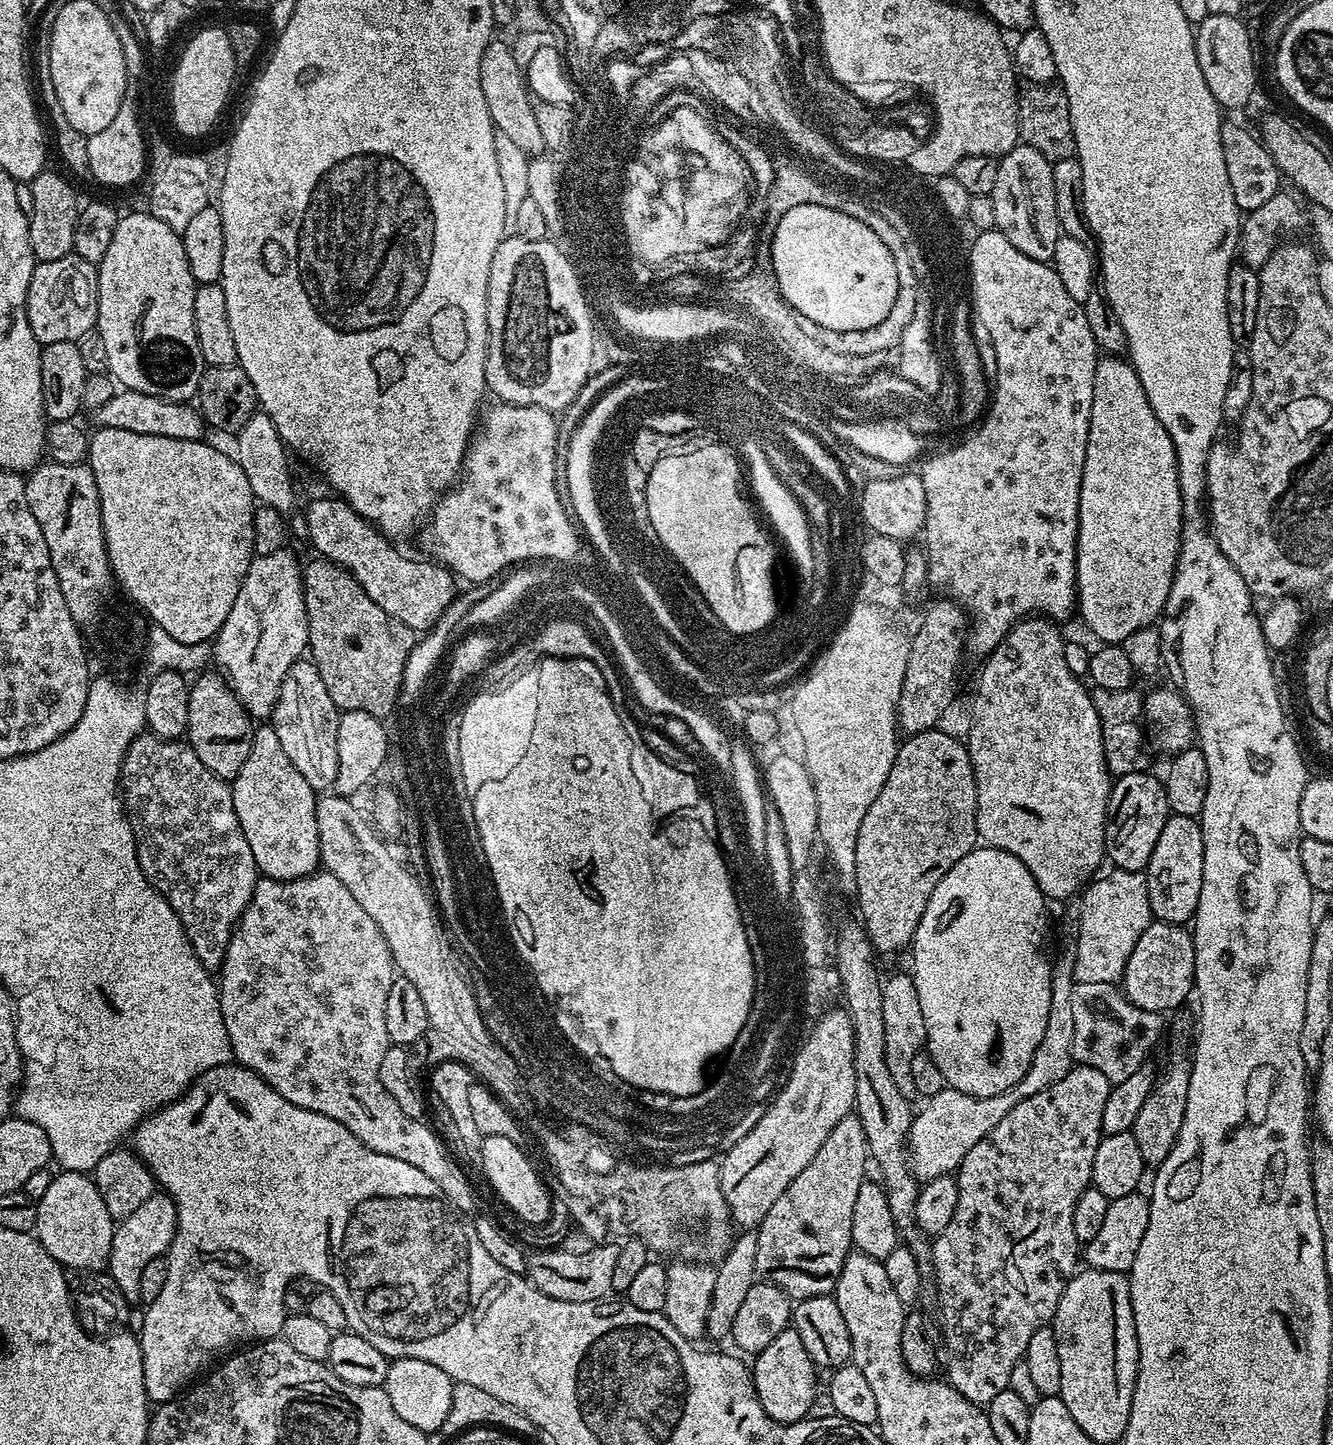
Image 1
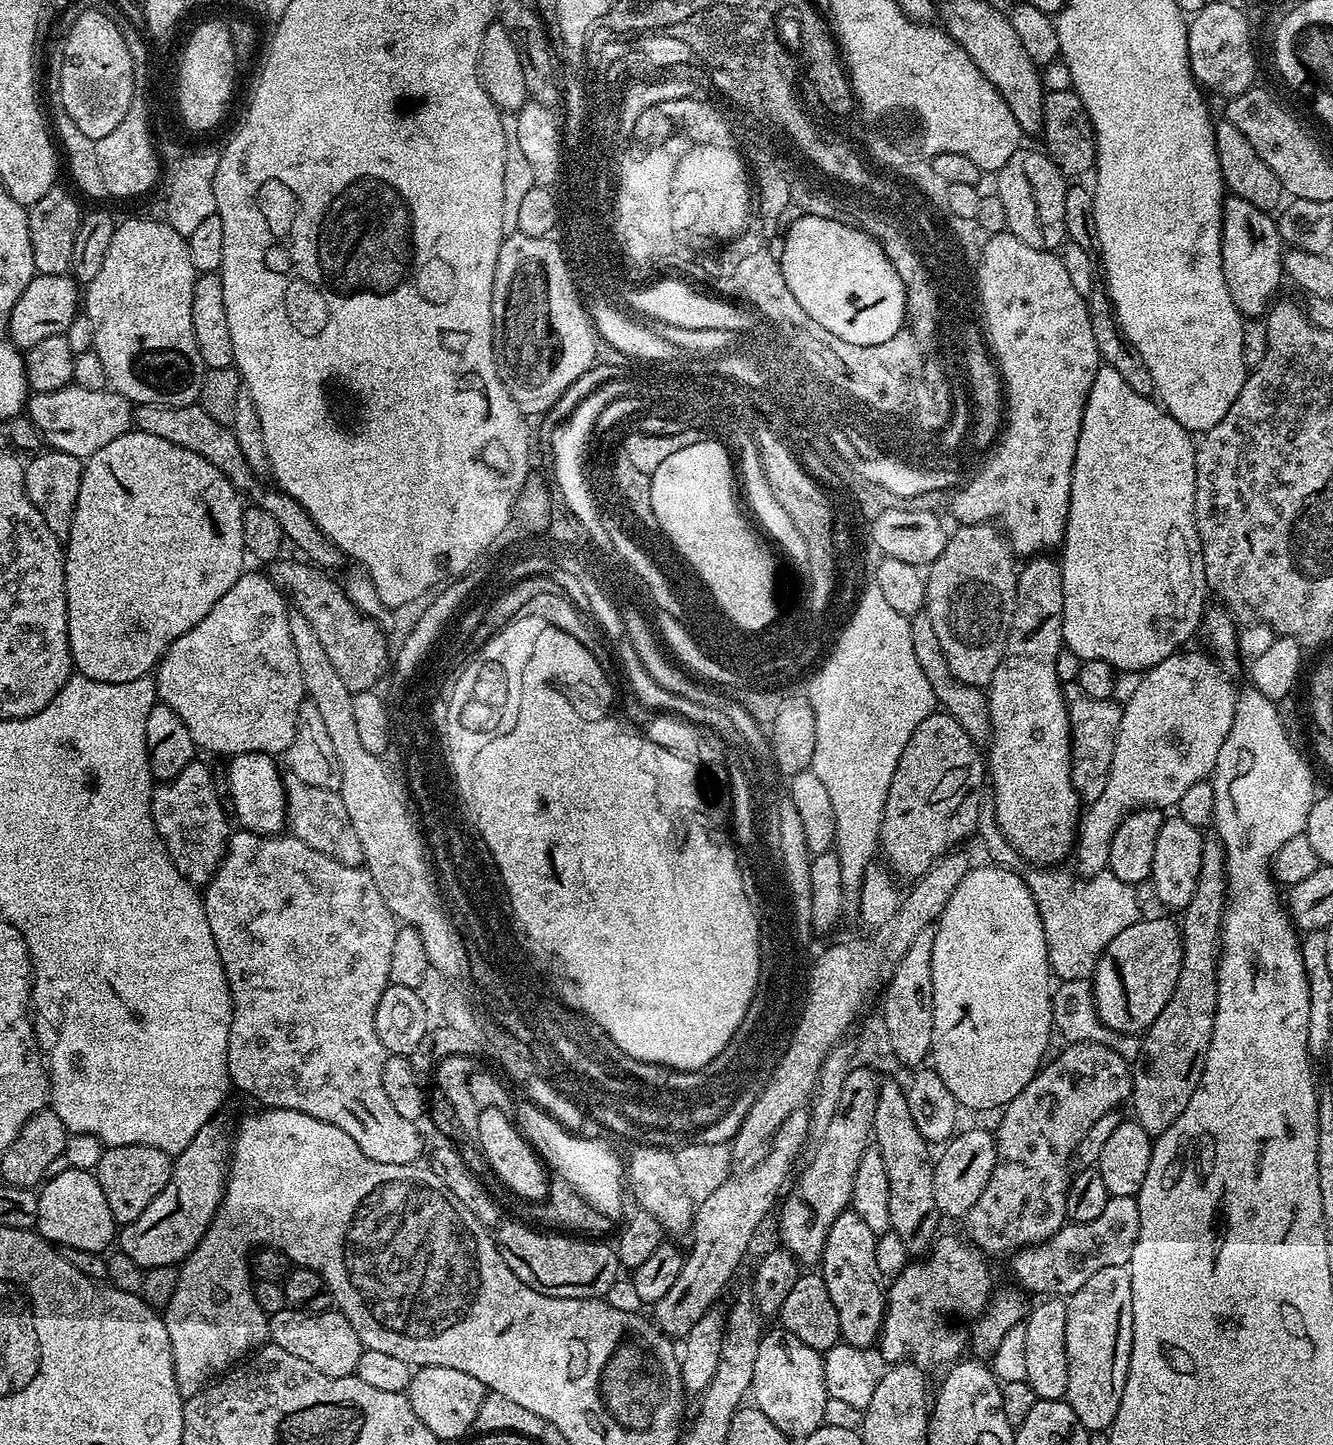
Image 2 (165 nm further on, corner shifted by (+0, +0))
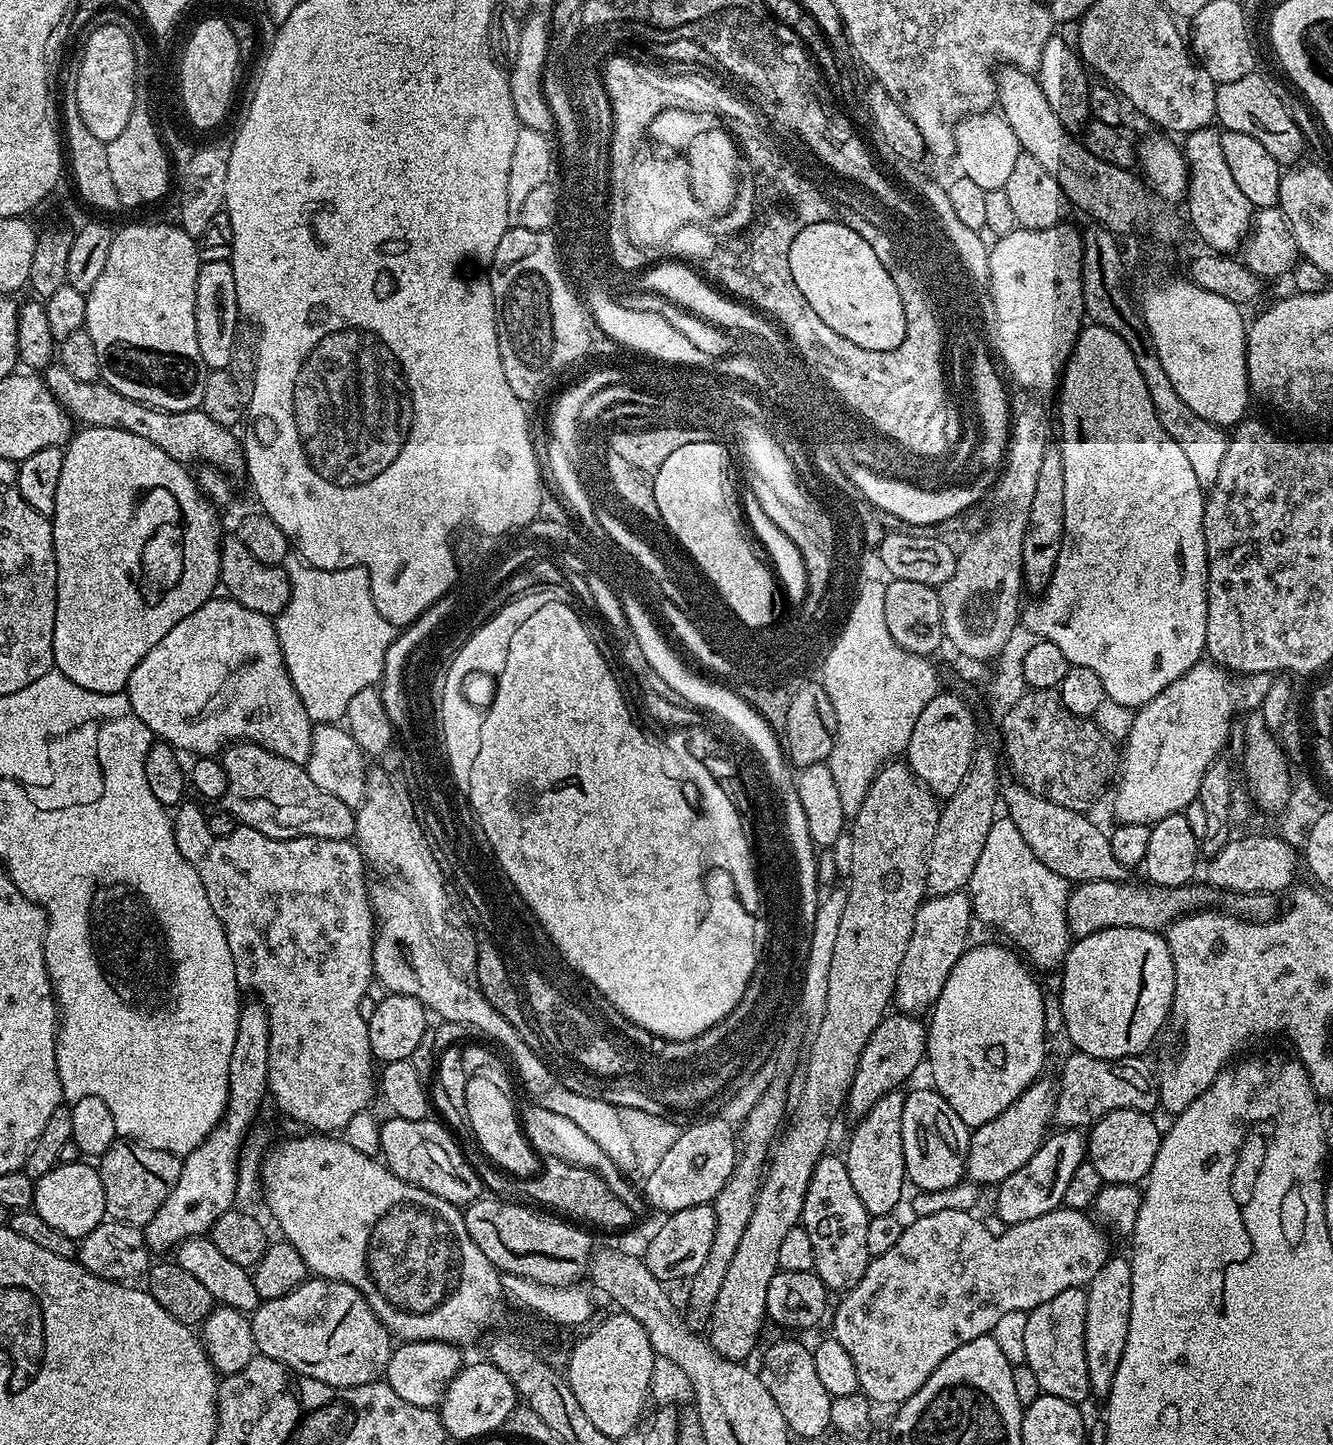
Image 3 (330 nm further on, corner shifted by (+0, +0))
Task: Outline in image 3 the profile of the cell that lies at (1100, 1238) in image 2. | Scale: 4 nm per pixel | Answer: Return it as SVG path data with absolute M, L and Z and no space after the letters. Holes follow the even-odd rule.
M1061 1206L1055 1208L1050 1214L1042 1214L1042 1218L1030 1218L1030 1222L1005 1227L1001 1236L995 1236L982 1221L975 1220L975 1215L971 1211L943 1210L938 1214L915 1217L912 1220L913 1224L909 1223L905 1227L902 1238L898 1238L898 1242L894 1242L894 1246L890 1246L890 1250L886 1250L886 1254L869 1259L866 1274L862 1274L860 1281L839 1297L840 1305L837 1308L835 1305L830 1316L832 1328L836 1331L833 1332L834 1339L842 1342L846 1354L850 1354L851 1360L854 1361L854 1370L858 1370L860 1392L867 1396L873 1405L899 1406L924 1385L926 1378L930 1378L930 1374L934 1374L934 1370L938 1370L938 1366L942 1366L944 1359L950 1354L954 1354L954 1350L958 1350L958 1346L966 1346L966 1342L970 1342L974 1338L989 1335L992 1328L1002 1319L1004 1312L1029 1313L1042 1302L1050 1302L1050 1298L1054 1298L1054 1294L1062 1294L1062 1290L1087 1286L1094 1278L1094 1274L1098 1274L1098 1270L1102 1270L1104 1263L1110 1258L1108 1240L1104 1237L1105 1229L1091 1215L1089 1215L1090 1217L1088 1215L1087 1211L1079 1208Z

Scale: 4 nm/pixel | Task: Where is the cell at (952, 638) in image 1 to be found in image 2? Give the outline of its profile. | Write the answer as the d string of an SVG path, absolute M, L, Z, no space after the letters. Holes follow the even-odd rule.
M985 522L960 524L957 529L956 533L953 531L949 535L942 554L938 554L938 558L927 569L926 613L938 634L942 654L946 656L954 678L975 688L987 689L988 683L994 678L994 670L998 670L998 662L1010 634L1010 622L1014 618L1018 560L999 527Z

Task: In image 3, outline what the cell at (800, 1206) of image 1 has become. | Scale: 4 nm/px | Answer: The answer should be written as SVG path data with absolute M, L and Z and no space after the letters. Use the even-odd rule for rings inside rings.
M899 1010L885 1015L866 1042L848 1088L846 1112L853 1116L852 1120L860 1121L874 1106L874 1102L878 1102L878 1098L904 1086L900 1084L906 1083L915 1074L916 1067L925 1063L927 1050L928 1030L923 1019Z

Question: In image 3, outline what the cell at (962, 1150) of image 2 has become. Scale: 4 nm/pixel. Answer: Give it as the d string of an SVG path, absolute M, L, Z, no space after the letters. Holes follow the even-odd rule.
M1047 1078L1035 1080L998 1118L986 1122L971 1133L968 1141L967 1179L979 1186L998 1186L1014 1170L1022 1170L1030 1158L1040 1149L1040 1144L1049 1135L1056 1115L1056 1094L1058 1088Z

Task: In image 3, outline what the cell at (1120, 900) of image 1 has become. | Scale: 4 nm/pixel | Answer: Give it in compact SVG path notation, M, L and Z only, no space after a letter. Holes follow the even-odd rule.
M998 818L990 826L986 846L982 846L978 866L974 866L966 891L972 898L975 919L1009 936L1021 953L1028 954L1027 959L1034 968L1059 969L1063 965L1064 955L1070 947L1066 922L1069 881L1034 858L1034 850L1026 846L1012 820Z

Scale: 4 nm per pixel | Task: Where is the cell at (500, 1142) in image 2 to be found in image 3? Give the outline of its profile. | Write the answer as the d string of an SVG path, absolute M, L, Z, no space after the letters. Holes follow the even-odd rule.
M469 1075L468 1081L462 1089L462 1107L468 1115L470 1126L476 1135L480 1149L496 1164L515 1177L529 1177L537 1175L538 1153L520 1126L517 1105L512 1105L511 1095L498 1090L498 1085L490 1082L490 1078Z

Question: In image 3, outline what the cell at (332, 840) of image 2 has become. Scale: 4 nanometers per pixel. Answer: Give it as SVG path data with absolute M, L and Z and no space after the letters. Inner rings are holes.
M233 742L223 749L222 763L224 766L224 779L226 787L224 790L224 799L222 801L223 807L226 806L234 815L235 819L239 821L245 828L253 828L262 834L266 834L270 838L278 838L279 840L293 840L294 838L334 838L335 840L347 840L355 837L356 834L356 814L353 808L346 806L346 802L338 802L338 798L334 798L334 794L326 794L326 790L318 790L318 786L314 786L314 782L310 782L310 774L307 767L290 762L286 758L282 758L278 754L274 754L270 750L266 750L257 744L250 744L247 742Z

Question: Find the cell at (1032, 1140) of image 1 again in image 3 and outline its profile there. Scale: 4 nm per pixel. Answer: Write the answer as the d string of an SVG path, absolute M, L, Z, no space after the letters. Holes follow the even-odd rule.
M1073 1051L1072 1057L1060 1068L1060 1080L1058 1079L1058 1091L1056 1094L1056 1115L1054 1117L1057 1125L1064 1128L1079 1129L1080 1124L1091 1126L1106 1114L1114 1110L1129 1108L1149 1114L1155 1113L1160 1108L1160 1089L1158 1087L1158 1076L1147 1064L1147 1059L1138 1056L1127 1056L1121 1060L1103 1060L1094 1058L1085 1052Z

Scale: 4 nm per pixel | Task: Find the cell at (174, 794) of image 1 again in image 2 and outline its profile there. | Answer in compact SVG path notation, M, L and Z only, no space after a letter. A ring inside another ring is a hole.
M193 762L186 766L186 770L182 770L182 774L178 774L178 778L173 780L165 780L159 786L153 787L152 789L152 821L154 826L158 830L160 835L160 841L166 846L166 850L170 854L170 858L174 862L174 866L179 870L184 876L191 878L196 882L207 881L211 876L213 876L218 870L218 866L224 861L224 852L228 849L228 837L230 835L230 827L228 828L228 816L229 813L226 811L224 813L224 808L222 805L222 797L216 793L216 781L214 779L214 772L211 772L206 765L200 764L201 762Z

